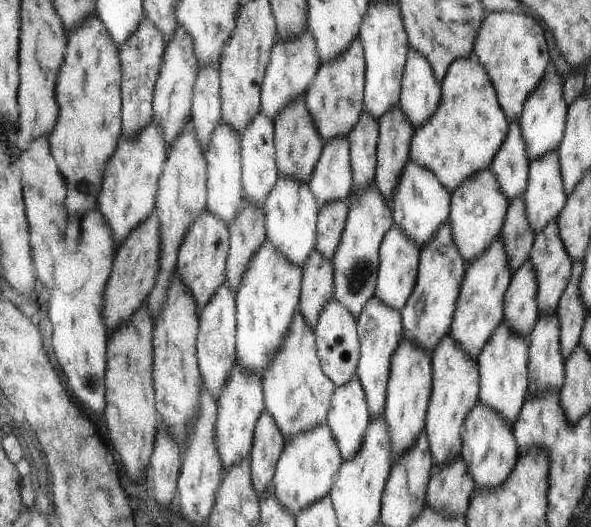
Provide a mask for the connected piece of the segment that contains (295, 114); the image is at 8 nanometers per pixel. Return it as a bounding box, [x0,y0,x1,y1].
[273,96,324,183]

